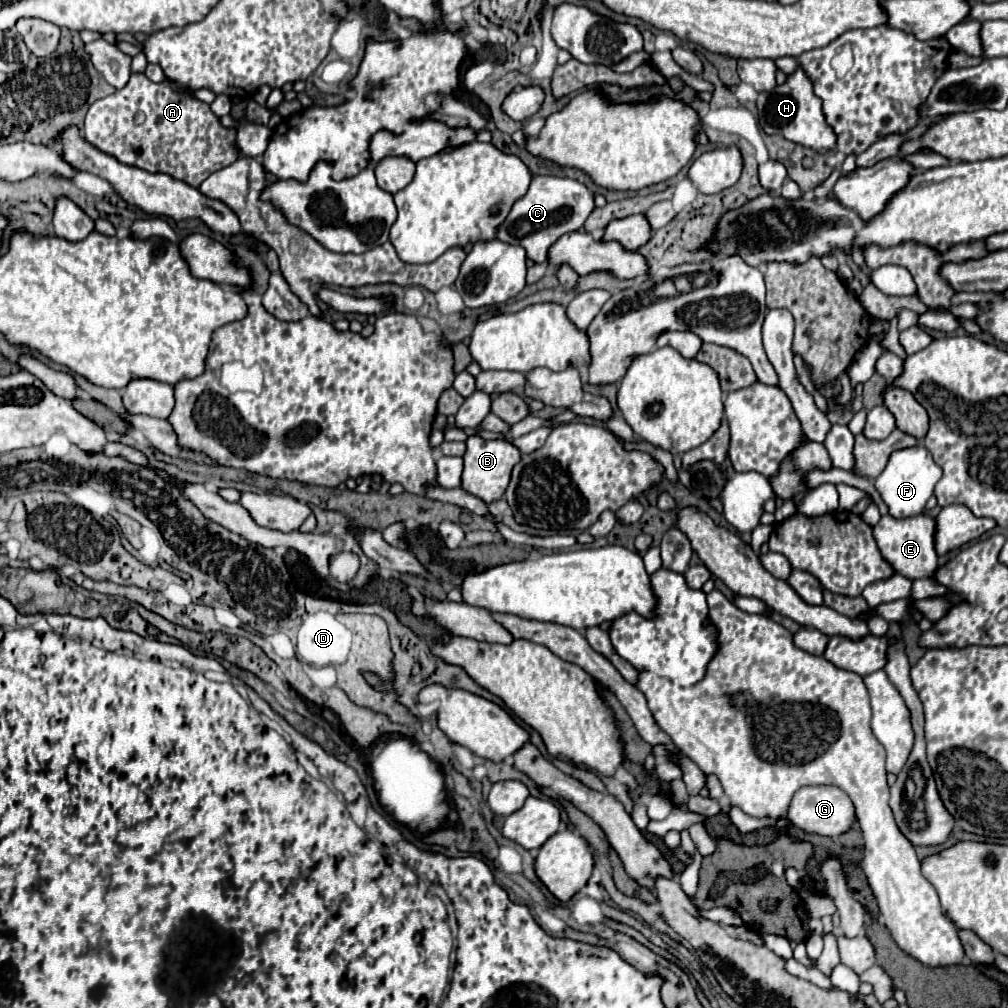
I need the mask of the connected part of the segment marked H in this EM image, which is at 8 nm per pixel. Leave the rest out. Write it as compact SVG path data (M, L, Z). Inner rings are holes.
M797 68L795 74L791 74L783 86L777 86L771 92L761 92L757 96L757 110L759 126L765 134L781 134L787 140L813 148L819 154L833 150L837 144L835 132L831 132L831 126L823 120L823 102L815 96L813 84L801 68Z

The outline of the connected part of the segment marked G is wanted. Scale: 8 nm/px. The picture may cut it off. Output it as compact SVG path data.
M803 786L793 794L793 800L787 810L787 820L809 832L809 834L821 834L821 836L839 836L847 832L855 820L855 808L849 796L835 786Z

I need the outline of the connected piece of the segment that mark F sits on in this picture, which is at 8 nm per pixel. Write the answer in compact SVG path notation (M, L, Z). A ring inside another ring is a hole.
M917 444L911 448L895 450L889 456L885 470L875 480L875 488L881 494L893 518L909 518L909 516L917 516L925 512L925 504L933 496L933 488L939 480L941 480L941 468L935 464L927 448L923 444Z

